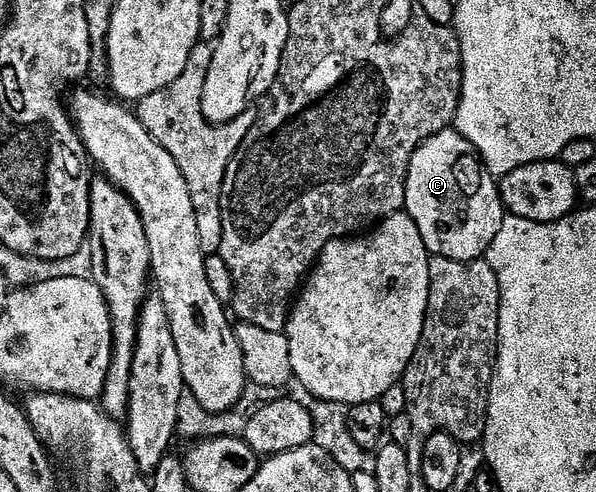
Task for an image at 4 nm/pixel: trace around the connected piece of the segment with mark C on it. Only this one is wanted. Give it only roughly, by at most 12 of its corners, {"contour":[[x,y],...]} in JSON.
{"contour":[[453,127],[411,155],[404,212],[433,257],[484,258],[507,216]]}

